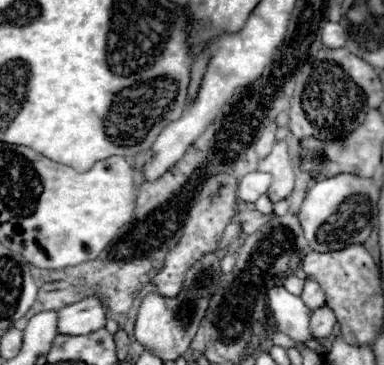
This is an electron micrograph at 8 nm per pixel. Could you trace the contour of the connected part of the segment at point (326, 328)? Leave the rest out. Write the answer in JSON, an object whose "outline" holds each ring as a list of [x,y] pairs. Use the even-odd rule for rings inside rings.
{"outline":[[[321,306],[313,312],[311,316],[311,332],[313,332],[313,338],[325,338],[333,332],[333,326],[335,326],[335,314],[333,310],[329,310],[329,306]]]}

